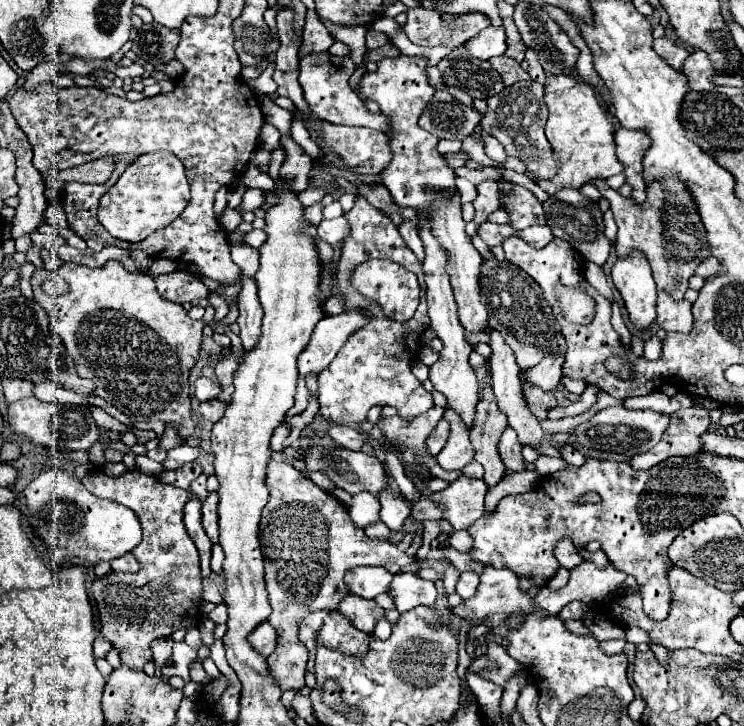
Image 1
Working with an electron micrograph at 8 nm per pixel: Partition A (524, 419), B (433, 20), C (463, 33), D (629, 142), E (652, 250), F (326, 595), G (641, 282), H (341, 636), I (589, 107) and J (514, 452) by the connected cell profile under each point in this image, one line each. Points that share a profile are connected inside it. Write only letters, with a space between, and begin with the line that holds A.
A
B C
D
E
F
G
H
I
J

